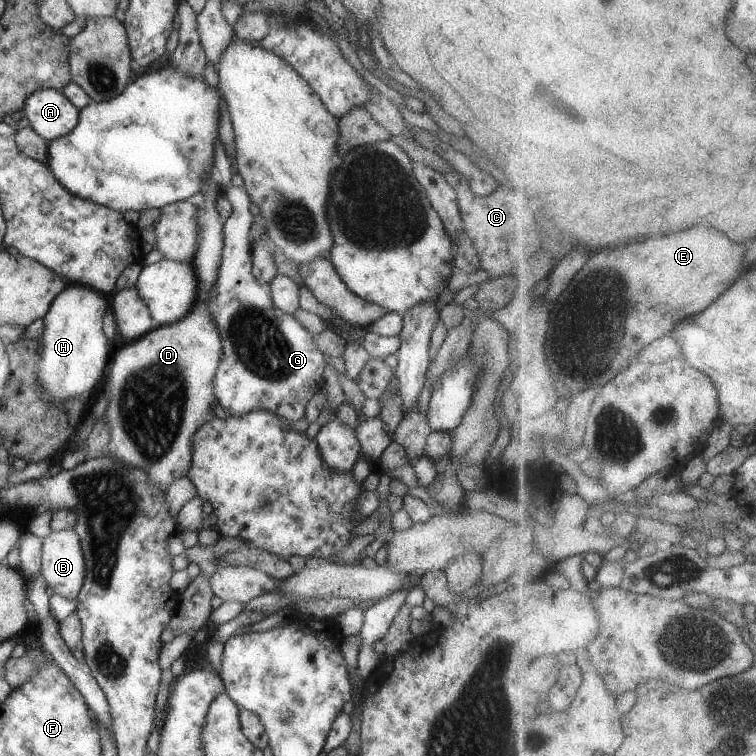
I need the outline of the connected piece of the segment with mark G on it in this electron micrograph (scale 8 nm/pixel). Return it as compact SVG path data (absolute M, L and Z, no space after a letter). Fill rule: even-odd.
M230 184L224 191L232 205L232 214L223 222L223 247L215 285L209 292L207 312L214 319L221 336L223 353L216 374L214 390L217 402L232 416L248 414L254 409L264 409L293 424L305 416L308 401L323 389L325 361L314 335L290 313L274 306L269 283L261 283L252 272L252 236L250 229L254 216L250 212L251 198L246 189Z

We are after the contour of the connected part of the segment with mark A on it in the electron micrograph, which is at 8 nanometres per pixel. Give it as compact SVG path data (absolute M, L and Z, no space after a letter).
M34 91L25 100L23 109L34 132L47 141L66 136L78 124L79 108L62 91Z

